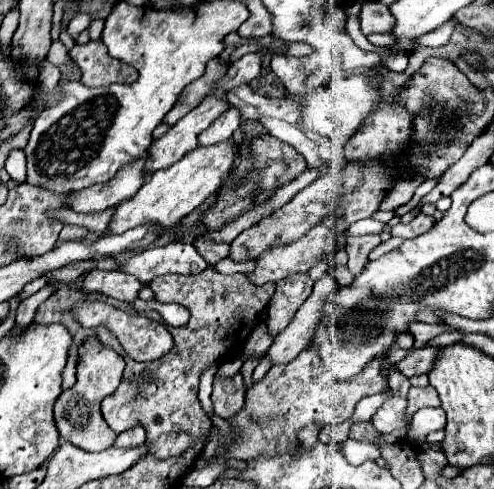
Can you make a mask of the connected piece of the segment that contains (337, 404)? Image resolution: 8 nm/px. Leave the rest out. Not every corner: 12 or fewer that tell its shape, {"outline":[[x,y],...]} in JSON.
{"outline":[[311,344],[247,390],[237,460],[281,456],[299,430],[351,420],[387,388],[385,352],[351,382]]}

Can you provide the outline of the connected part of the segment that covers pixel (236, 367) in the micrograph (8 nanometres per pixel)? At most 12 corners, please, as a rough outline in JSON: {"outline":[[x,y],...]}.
{"outline":[[243,360],[223,362],[215,378],[235,376],[243,366]]}

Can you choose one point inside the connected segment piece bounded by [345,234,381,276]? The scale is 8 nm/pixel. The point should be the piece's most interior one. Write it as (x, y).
(358, 249)

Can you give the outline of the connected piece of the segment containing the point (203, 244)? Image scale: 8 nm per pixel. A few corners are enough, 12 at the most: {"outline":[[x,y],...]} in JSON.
{"outline":[[209,240],[195,244],[211,264],[227,258],[229,244],[213,244]]}

